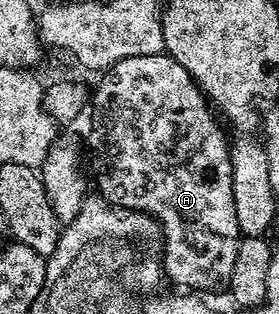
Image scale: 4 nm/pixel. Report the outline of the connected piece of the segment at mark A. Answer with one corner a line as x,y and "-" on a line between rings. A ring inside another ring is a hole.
167,52
158,55
134,55
134,59
122,59
114,63
103,74
100,86
94,89
94,109
96,105
96,126
92,129
92,149
96,152
96,185
99,196
105,197
112,205
122,209
133,209
139,213
148,213
160,225
164,238
162,254
162,269
172,281
177,281
180,287
196,287
200,277
208,273
208,269
224,269
230,271
234,267
234,255
238,255
241,232
238,227
238,215
234,215
234,187
232,186
232,150
230,137
224,134
225,126
216,122
217,114
204,95
204,90
173,57

